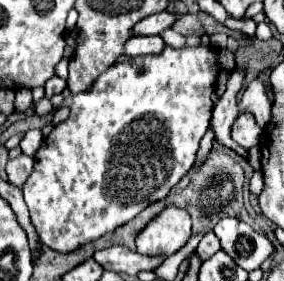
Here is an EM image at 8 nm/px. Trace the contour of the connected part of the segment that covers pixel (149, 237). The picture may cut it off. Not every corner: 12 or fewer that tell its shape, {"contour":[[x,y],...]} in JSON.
{"contour":[[169,206],[137,234],[137,252],[171,256],[191,238],[191,218]]}

